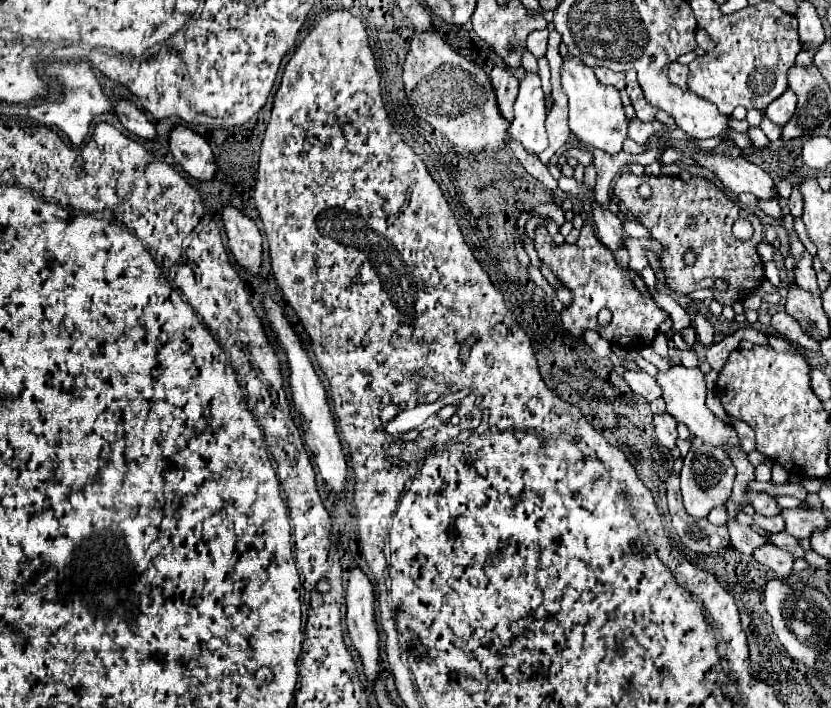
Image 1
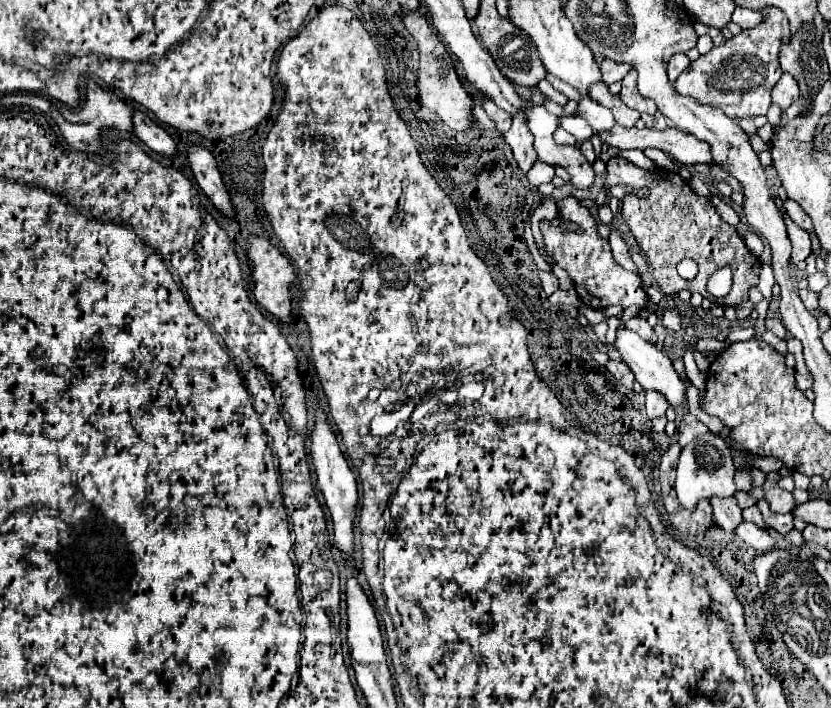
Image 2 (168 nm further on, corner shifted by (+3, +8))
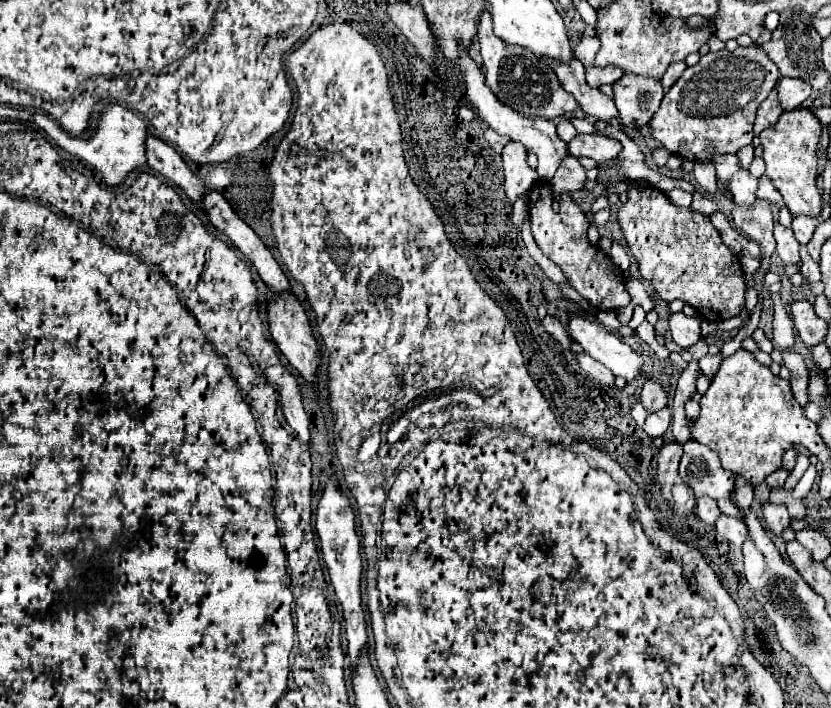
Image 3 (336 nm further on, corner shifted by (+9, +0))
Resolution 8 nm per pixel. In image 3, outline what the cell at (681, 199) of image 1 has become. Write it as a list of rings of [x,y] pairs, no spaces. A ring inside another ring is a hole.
[[[634,181],[626,183],[630,185],[628,201],[618,209],[618,225],[638,261],[642,279],[652,285],[662,301],[682,299],[706,321],[720,323],[738,315],[746,293],[744,269],[740,257],[722,243],[710,219],[692,207],[680,209],[672,205],[668,195],[654,185],[640,187]]]

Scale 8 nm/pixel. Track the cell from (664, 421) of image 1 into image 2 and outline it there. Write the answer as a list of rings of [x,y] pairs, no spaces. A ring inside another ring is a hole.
[[[646,391],[646,411],[648,411],[648,417],[654,419],[654,417],[660,417],[666,413],[666,409],[670,407],[670,403],[666,401],[666,397],[658,391]]]

